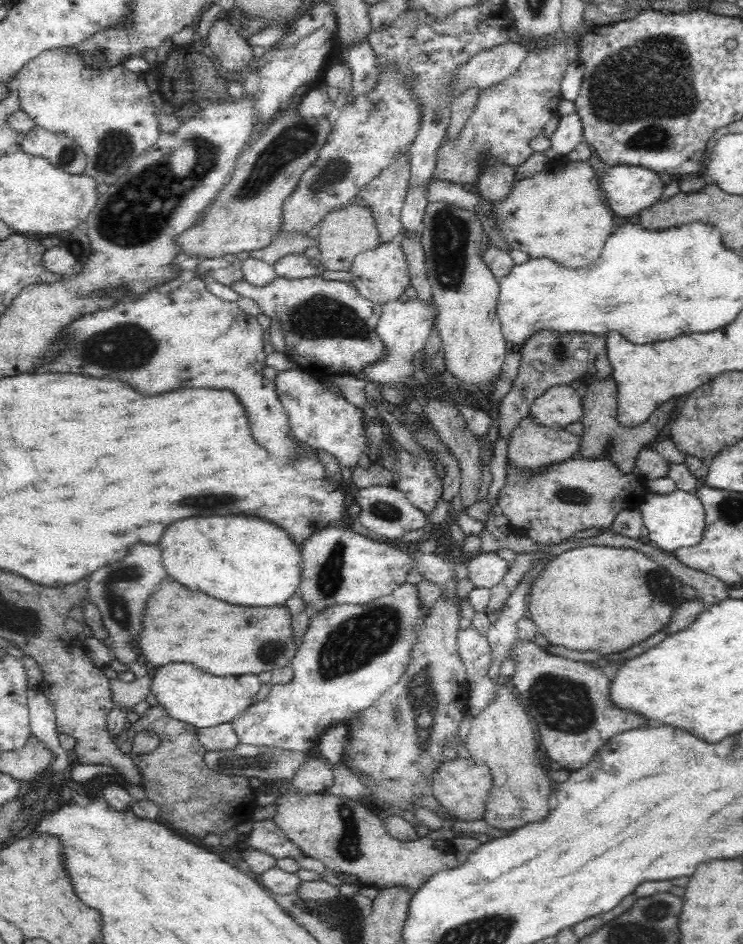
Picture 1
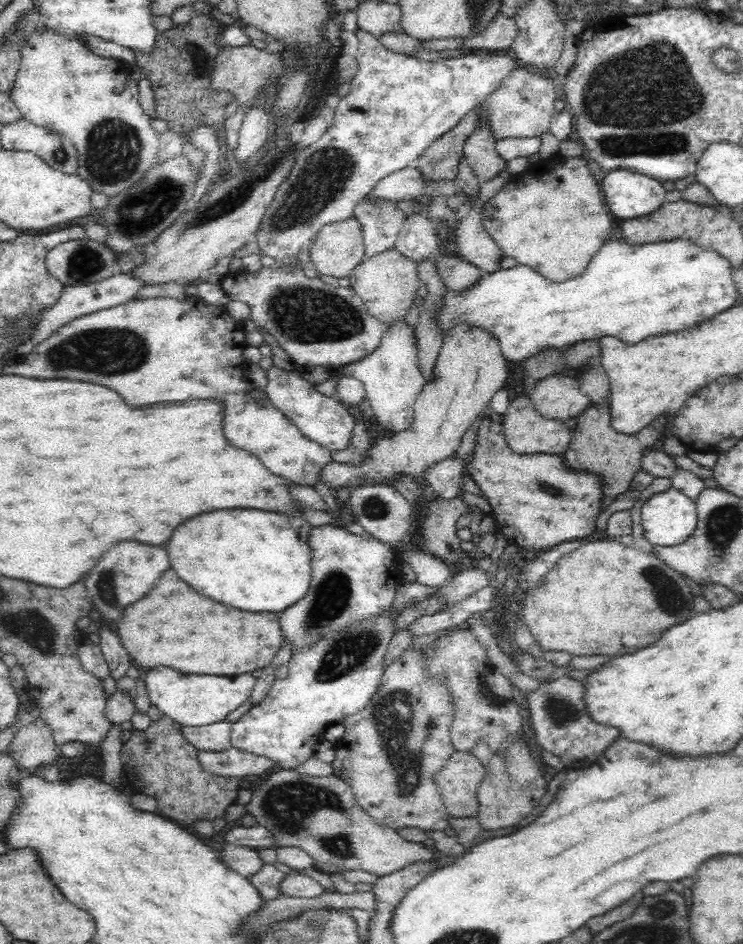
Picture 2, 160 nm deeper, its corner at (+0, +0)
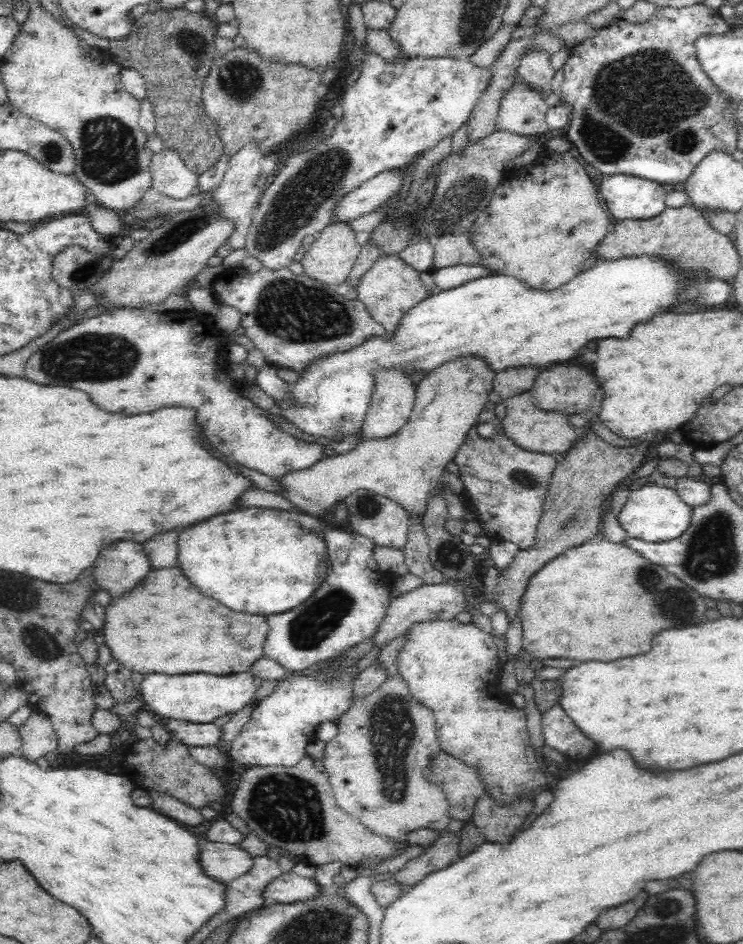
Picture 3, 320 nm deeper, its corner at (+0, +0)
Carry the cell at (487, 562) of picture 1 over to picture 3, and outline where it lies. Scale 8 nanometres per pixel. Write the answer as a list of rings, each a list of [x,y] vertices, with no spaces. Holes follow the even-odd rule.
[[[445,582],[444,584],[424,584],[421,588],[413,592],[404,594],[391,600],[387,607],[387,616],[370,638],[372,641],[371,649],[380,650],[394,639],[406,634],[412,624],[425,621],[451,621],[456,620],[456,615],[464,612],[466,601],[465,587],[468,583]]]

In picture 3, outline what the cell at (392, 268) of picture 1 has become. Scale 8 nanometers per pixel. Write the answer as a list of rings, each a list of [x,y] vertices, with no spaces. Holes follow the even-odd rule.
[[[382,255],[359,280],[357,284],[357,299],[364,303],[372,319],[384,327],[386,336],[396,331],[402,316],[405,316],[410,308],[428,298],[427,288],[420,280],[420,273],[406,264],[399,255]]]

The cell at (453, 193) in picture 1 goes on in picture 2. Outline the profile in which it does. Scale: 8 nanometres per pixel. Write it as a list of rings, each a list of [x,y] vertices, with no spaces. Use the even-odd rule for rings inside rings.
[[[406,167],[384,176],[376,182],[374,188],[366,194],[365,200],[398,202],[398,200],[414,200],[416,196],[453,196],[457,186],[452,180],[441,183],[426,183],[416,168]]]

